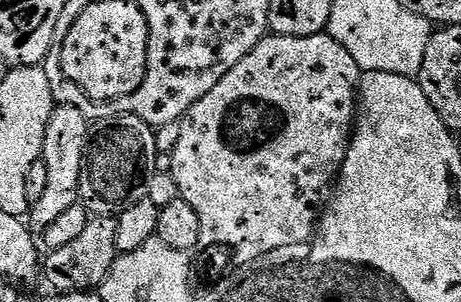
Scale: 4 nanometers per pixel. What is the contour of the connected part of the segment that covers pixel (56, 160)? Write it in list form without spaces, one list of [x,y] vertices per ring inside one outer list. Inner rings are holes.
[[[55,105],[54,115],[44,136],[41,161],[46,162],[46,187],[42,195],[33,199],[28,215],[28,222],[35,231],[43,232],[54,220],[59,219],[63,212],[79,201],[78,185],[80,184],[80,168],[86,151],[88,137],[88,121],[86,114],[78,106]]]

